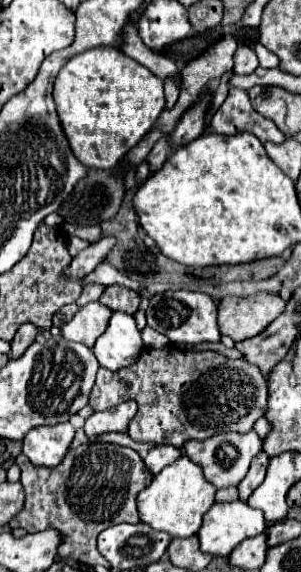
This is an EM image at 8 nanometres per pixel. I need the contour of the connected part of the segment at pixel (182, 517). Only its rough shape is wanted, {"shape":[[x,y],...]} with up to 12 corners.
{"shape":[[182,454],[138,494],[140,520],[190,538],[216,488]]}

